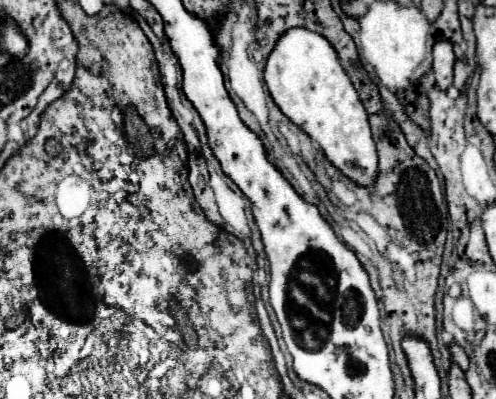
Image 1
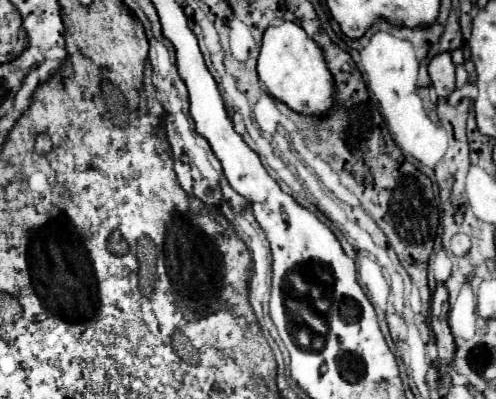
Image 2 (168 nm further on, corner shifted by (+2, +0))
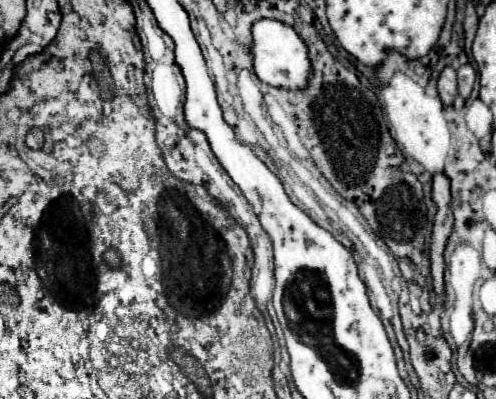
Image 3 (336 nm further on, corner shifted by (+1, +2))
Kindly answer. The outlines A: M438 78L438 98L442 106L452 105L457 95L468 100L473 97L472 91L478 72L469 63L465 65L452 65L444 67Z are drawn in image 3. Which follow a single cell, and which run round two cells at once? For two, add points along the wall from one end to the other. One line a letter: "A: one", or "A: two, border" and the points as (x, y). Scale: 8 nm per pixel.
A: two, border (455, 65), (456, 80), (458, 94)

